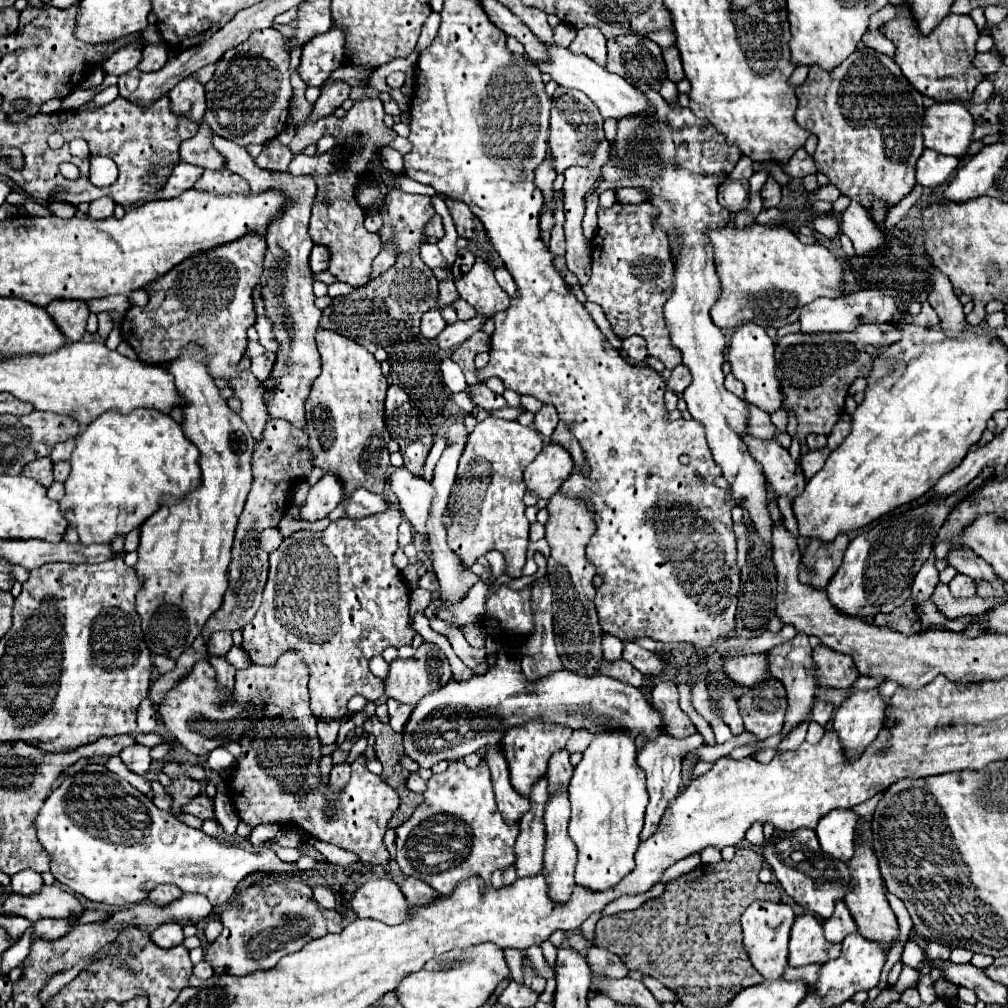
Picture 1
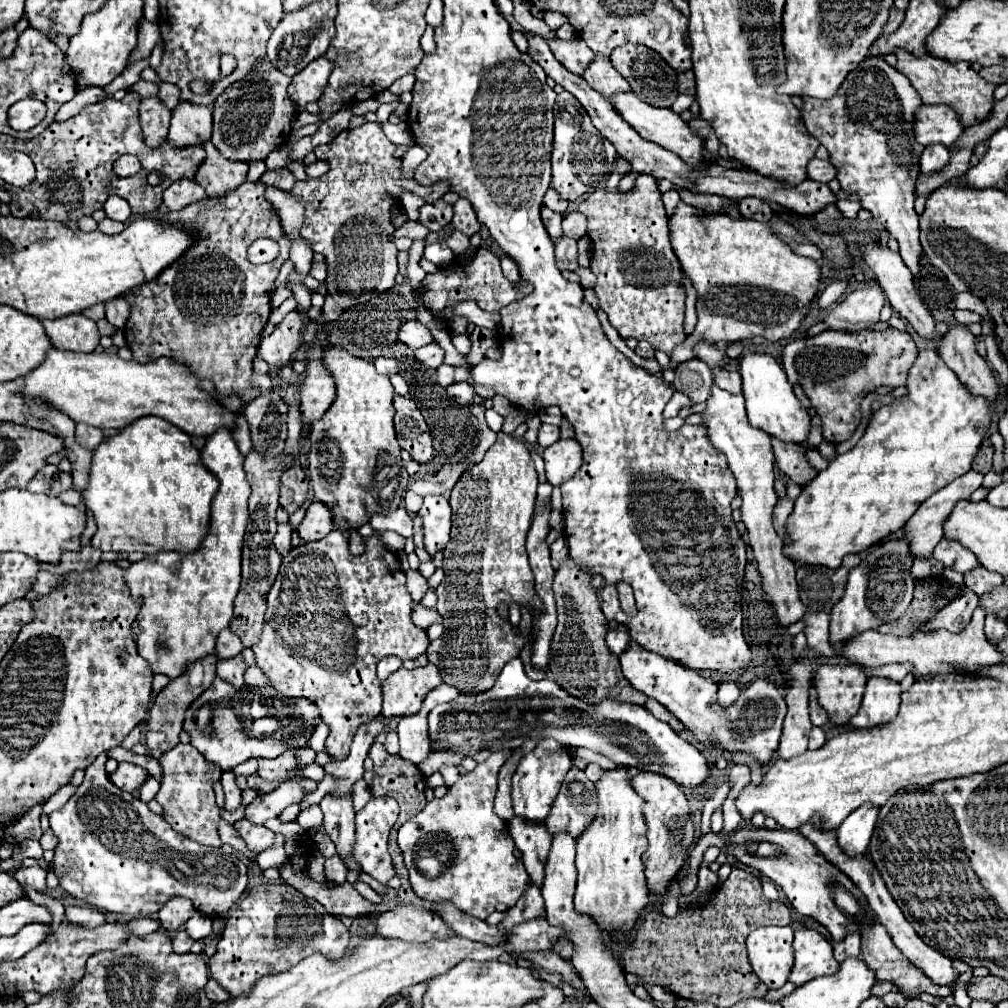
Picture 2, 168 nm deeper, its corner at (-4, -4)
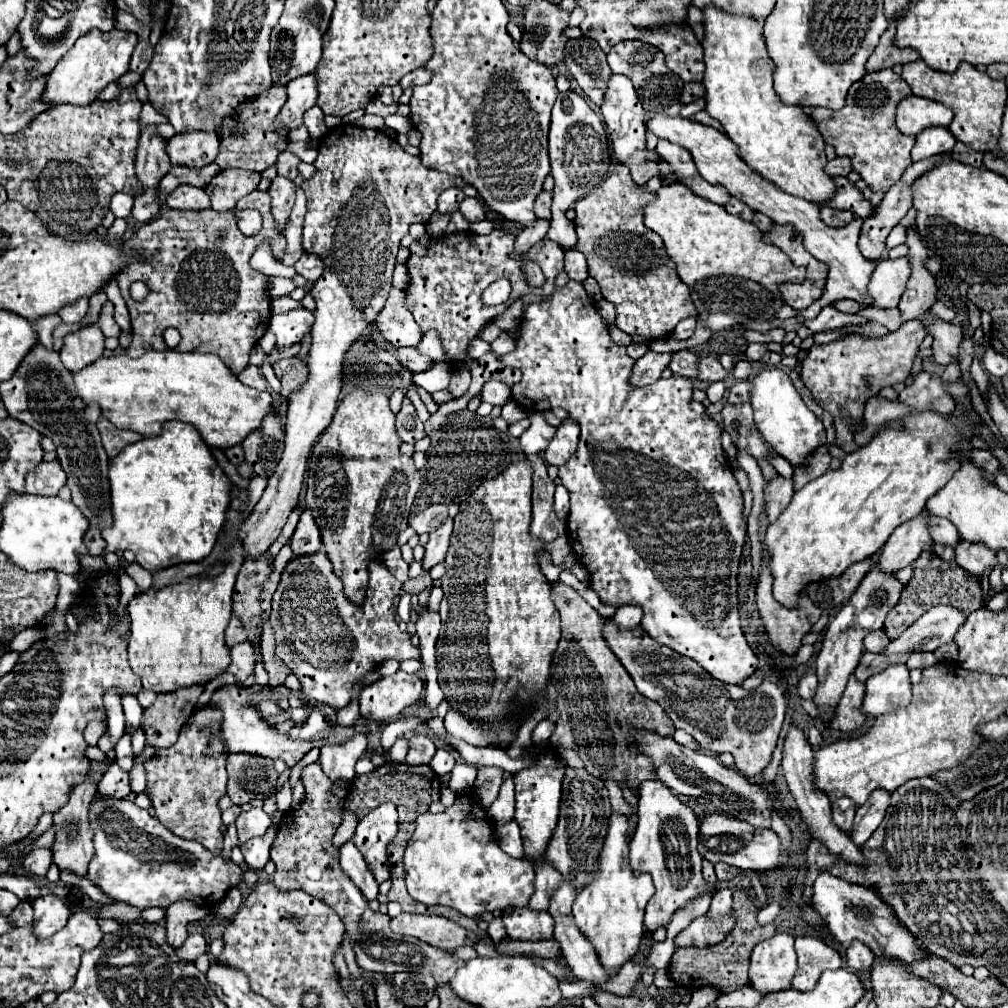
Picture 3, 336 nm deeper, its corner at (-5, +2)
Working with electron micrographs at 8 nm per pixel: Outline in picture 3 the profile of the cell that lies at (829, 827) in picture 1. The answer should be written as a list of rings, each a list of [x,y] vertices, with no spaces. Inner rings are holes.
[[[876,789],[870,793],[868,801],[862,807],[858,807],[852,831],[852,841],[856,845],[862,845],[878,829],[878,825],[886,815],[888,805],[890,805],[890,791]]]

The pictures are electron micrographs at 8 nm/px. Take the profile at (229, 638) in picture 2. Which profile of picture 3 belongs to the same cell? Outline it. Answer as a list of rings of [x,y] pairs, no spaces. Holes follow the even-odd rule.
[[[232,615],[230,625],[228,625],[228,629],[226,629],[226,645],[228,645],[228,647],[234,647],[236,643],[242,643],[242,641],[246,641],[246,639],[248,639],[248,633],[246,633],[242,621],[240,621],[236,615]]]

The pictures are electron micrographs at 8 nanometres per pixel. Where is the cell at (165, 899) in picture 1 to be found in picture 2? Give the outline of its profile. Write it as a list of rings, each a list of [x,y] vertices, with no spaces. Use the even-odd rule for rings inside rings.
[[[171,897],[165,907],[161,907],[161,911],[157,913],[161,927],[165,927],[167,931],[177,931],[189,917],[193,917],[195,907],[193,903],[189,903],[189,899],[185,897]]]

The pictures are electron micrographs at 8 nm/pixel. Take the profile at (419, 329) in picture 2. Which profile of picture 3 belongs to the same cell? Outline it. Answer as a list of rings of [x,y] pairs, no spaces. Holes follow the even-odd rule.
[[[392,287],[388,293],[388,301],[380,315],[374,321],[376,329],[382,333],[382,337],[398,347],[416,347],[422,339],[422,333],[418,329],[418,323],[414,321],[412,313],[404,307],[404,291]]]

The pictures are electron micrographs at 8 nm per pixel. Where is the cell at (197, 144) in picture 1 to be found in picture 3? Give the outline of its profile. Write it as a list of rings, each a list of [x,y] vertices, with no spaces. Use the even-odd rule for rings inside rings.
[[[244,169],[218,173],[204,189],[212,201],[214,211],[232,211],[238,199],[258,189],[260,173],[246,173]]]

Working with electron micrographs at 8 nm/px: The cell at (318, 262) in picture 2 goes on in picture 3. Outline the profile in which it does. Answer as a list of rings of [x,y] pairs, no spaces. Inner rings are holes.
[[[304,253],[300,257],[300,261],[294,265],[294,269],[296,269],[298,275],[302,275],[304,279],[308,279],[308,281],[314,283],[322,275],[322,259],[318,255]]]

